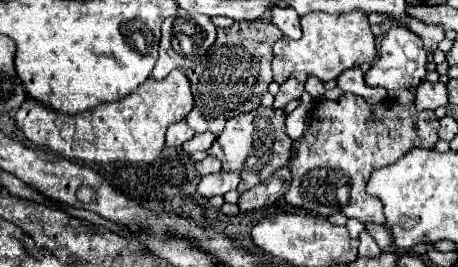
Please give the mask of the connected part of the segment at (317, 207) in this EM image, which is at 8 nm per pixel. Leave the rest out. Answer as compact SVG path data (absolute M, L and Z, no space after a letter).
M345 94L339 100L315 100L311 108L309 128L297 140L293 140L295 154L289 160L291 172L291 186L285 194L285 200L297 208L305 208L309 212L331 216L343 212L347 218L357 218L361 222L375 222L385 224L383 204L375 196L365 192L365 184L375 168L383 168L395 163L407 154L409 148L433 148L439 140L437 136L439 120L431 110L419 112L415 104L399 104L393 100L385 100L381 104L367 104L359 96Z

